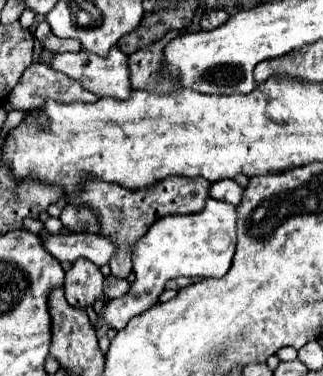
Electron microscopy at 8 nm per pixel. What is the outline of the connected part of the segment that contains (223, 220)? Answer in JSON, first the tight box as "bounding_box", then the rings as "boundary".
{"bounding_box":[103,198,237,330],"boundary":[[[207,198],[205,208],[197,214],[175,214],[175,216],[159,218],[155,224],[151,224],[147,234],[135,242],[131,250],[135,282],[131,284],[131,292],[127,296],[111,300],[103,308],[105,322],[115,330],[123,330],[133,316],[143,314],[157,302],[165,282],[171,278],[225,276],[235,254],[235,244],[237,244],[235,228],[237,228],[235,206],[213,198]]]}

